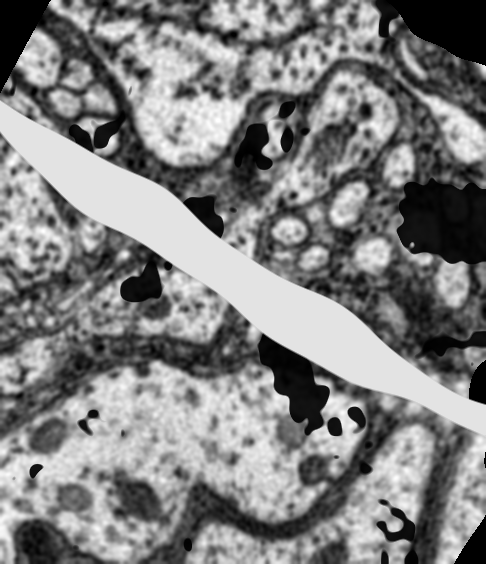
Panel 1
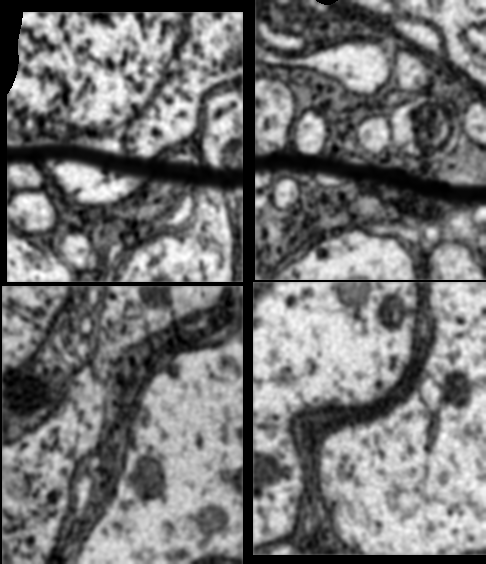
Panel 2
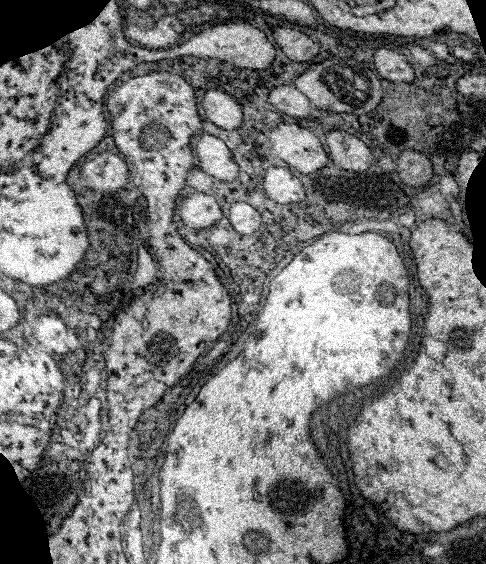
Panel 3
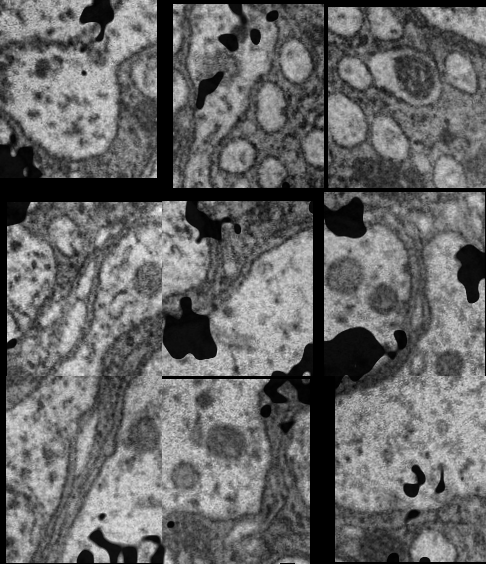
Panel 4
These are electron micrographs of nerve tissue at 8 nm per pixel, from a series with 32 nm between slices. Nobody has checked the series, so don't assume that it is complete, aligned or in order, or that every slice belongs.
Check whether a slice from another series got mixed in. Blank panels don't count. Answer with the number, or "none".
none

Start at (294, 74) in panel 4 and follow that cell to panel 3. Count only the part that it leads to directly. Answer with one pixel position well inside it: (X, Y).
(222, 109)

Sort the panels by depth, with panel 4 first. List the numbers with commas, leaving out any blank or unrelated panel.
4, 3, 2, 1

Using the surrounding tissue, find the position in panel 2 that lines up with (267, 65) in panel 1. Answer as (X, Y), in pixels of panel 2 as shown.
(146, 131)

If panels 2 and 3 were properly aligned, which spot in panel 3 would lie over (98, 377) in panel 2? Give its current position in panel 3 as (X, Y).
(115, 447)

